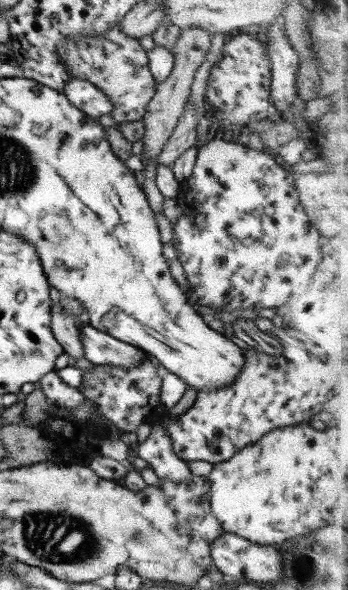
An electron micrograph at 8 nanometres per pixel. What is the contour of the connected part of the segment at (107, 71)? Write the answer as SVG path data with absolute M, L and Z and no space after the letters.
M121 21L96 37L85 33L69 37L56 51L71 76L95 84L108 96L113 105L110 114L113 120L117 123L142 120L158 82L149 68L148 53L136 38L124 32Z

